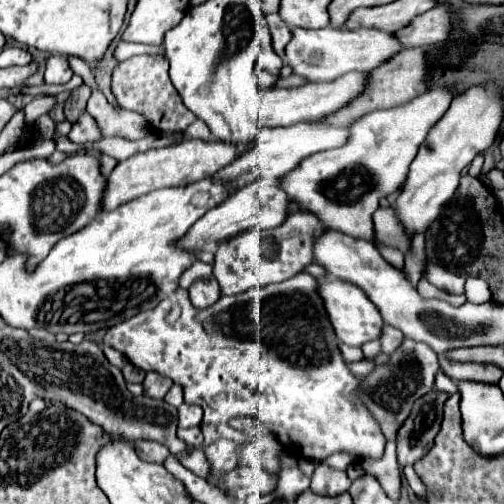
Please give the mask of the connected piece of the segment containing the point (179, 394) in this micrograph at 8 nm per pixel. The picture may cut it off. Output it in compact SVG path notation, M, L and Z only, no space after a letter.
M173 384L171 390L167 392L165 400L171 404L171 406L181 406L183 404L183 388L179 384Z

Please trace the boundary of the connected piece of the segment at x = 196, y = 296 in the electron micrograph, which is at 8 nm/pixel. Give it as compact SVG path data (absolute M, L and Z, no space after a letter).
M209 278L209 280L197 280L193 282L193 286L189 288L189 296L191 296L191 302L197 306L197 308L209 308L213 306L219 298L221 298L221 288L219 288L219 282L215 278Z

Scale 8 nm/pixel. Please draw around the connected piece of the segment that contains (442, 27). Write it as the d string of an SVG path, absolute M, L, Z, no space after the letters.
M435 6L429 12L415 18L409 26L405 26L399 34L403 42L407 42L407 48L413 46L425 46L425 44L437 44L449 36L453 30L451 16L445 6Z

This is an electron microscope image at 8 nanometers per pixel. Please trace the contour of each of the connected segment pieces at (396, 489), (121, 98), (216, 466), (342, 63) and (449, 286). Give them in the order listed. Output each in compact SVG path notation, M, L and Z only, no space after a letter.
M393 442L387 444L385 454L381 458L369 460L369 462L364 459L359 462L359 465L367 474L373 474L381 482L383 490L391 500L397 502L401 498L401 470L397 464L397 452Z
M135 56L121 62L113 72L113 94L123 108L143 114L155 132L185 130L191 126L191 122L197 120L197 116L183 106L179 94L175 94L167 74L165 56Z
M219 438L217 442L209 444L203 448L207 460L211 462L213 466L213 474L209 478L211 484L219 486L219 478L225 470L233 470L237 466L235 462L235 450L237 450L237 444L231 442L231 440L225 440L225 438Z
M293 28L291 40L285 48L285 56L295 74L307 78L309 82L329 82L347 72L369 72L391 60L401 48L401 40L395 34L377 28L357 28L357 30L335 30L335 28Z
M427 262L427 274L425 278L445 290L445 292L451 292L451 294L465 294L465 278L463 276L457 276L457 274L451 274L449 270L443 270L441 266L431 266L431 262Z

